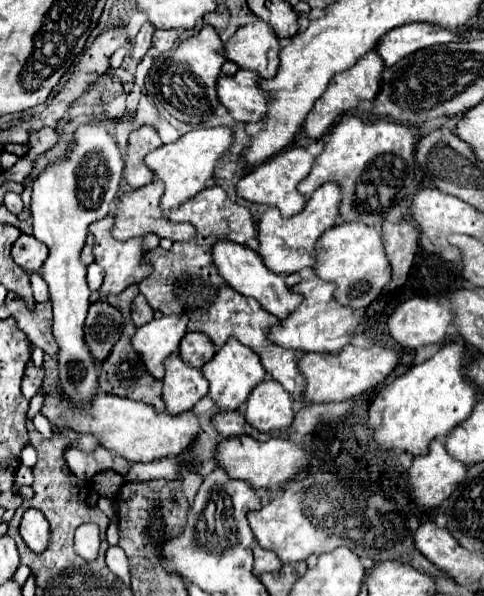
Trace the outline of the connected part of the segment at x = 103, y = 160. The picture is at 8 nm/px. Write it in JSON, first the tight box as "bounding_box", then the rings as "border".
{"bounding_box":[30,125,124,403],"border":[[[82,125],[74,131],[72,137],[72,151],[68,151],[60,161],[50,163],[32,183],[32,203],[30,203],[30,213],[32,213],[32,227],[34,227],[34,237],[40,239],[42,243],[48,245],[50,255],[42,265],[42,277],[50,287],[50,301],[54,307],[54,325],[52,333],[56,337],[56,343],[60,345],[58,353],[58,371],[60,371],[60,387],[64,395],[76,403],[86,403],[92,401],[98,389],[98,365],[94,363],[88,345],[84,341],[84,319],[86,311],[90,307],[90,289],[86,285],[86,265],[80,261],[80,251],[86,241],[88,225],[106,217],[110,203],[114,201],[118,193],[118,185],[122,179],[122,169],[124,169],[124,159],[122,151],[116,143],[116,137],[110,135],[110,131],[104,125]]]}

